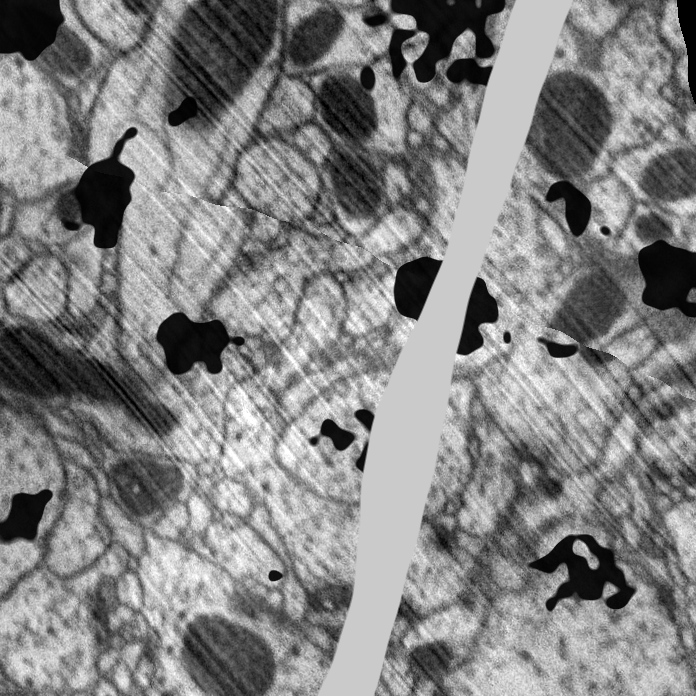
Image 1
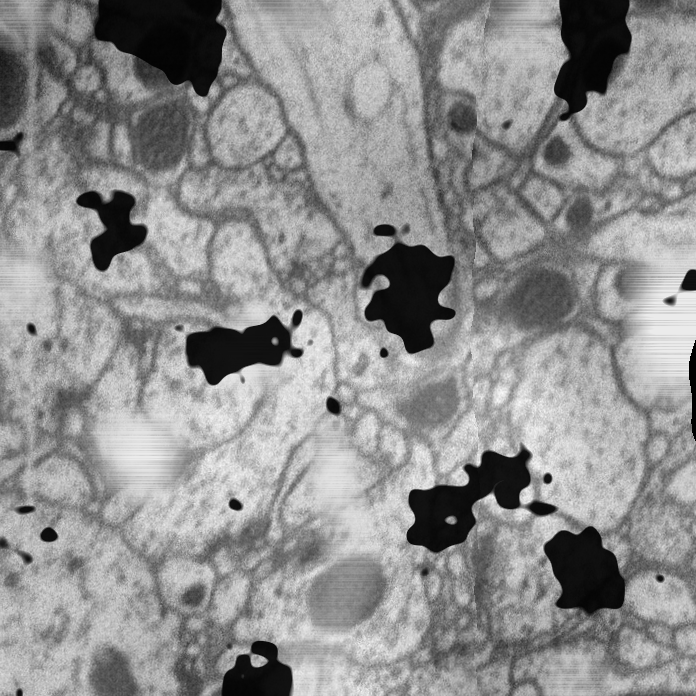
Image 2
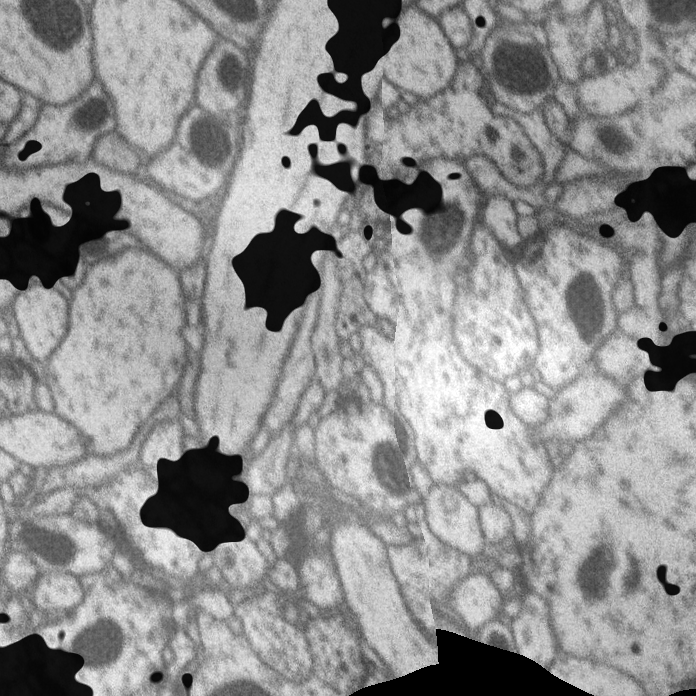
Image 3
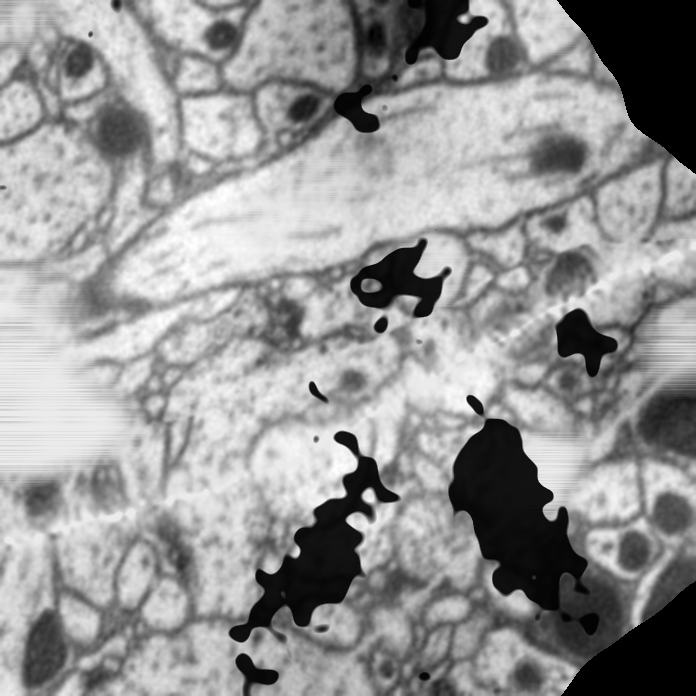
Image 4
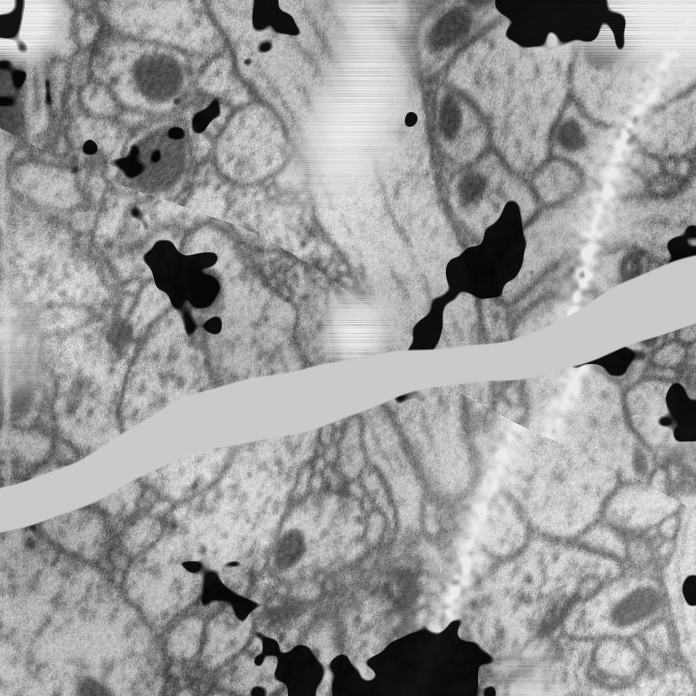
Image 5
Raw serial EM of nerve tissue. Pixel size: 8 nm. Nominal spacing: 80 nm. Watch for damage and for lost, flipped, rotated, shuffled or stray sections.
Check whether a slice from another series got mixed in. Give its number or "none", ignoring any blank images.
none

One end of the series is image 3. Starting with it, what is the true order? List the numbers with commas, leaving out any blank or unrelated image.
3, 5, 4, 2, 1

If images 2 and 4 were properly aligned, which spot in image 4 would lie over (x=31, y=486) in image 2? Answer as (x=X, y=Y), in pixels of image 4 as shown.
(x=348, y=656)

